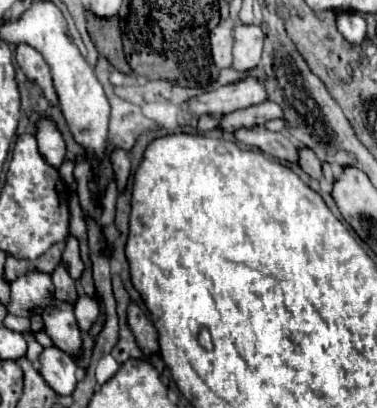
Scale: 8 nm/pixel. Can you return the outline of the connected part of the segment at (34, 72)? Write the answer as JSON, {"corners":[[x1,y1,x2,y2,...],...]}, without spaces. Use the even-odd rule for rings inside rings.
{"corners":[[17,45,17,63,23,69,23,73,27,75,27,79,33,81,35,85,39,85,43,89,45,97,55,105,57,103,57,95,55,95,55,89,53,89,49,65,41,57,41,53,35,51,29,45]]}

